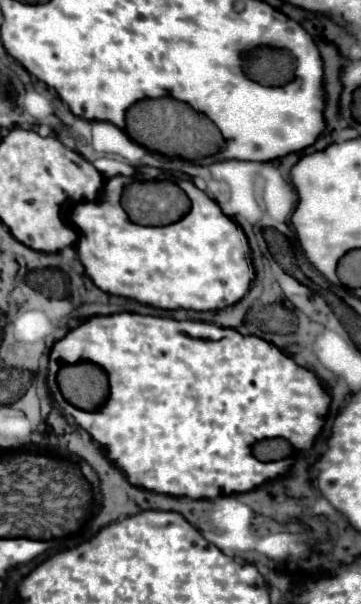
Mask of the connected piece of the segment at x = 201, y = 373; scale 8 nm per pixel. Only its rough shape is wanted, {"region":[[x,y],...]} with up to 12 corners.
{"region":[[94,316],[50,360],[110,398],[62,402],[134,486],[192,500],[290,474],[330,394],[234,328]]}

